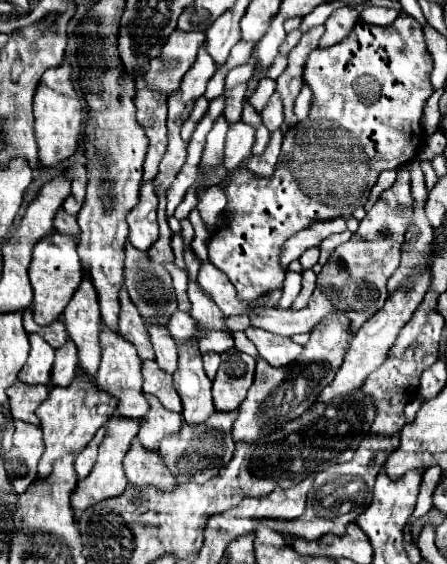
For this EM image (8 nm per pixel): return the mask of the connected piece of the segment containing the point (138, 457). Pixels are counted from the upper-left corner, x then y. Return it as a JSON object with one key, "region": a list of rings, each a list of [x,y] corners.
{"region":[[[133,441],[131,449],[123,459],[123,469],[127,481],[137,487],[157,487],[159,491],[173,491],[175,479],[169,469],[161,463],[157,451],[145,449],[141,443]]]}

